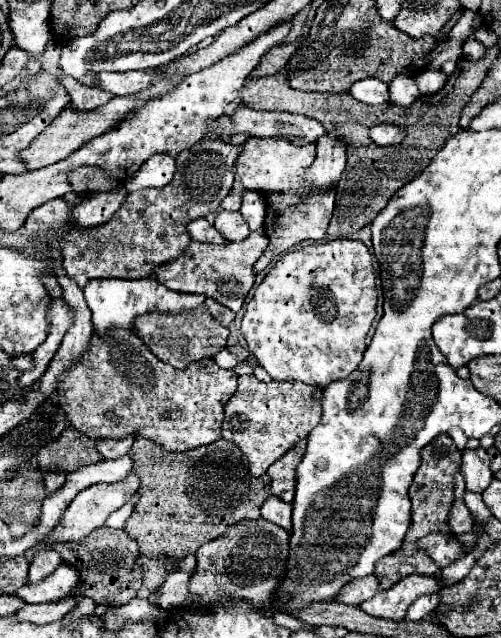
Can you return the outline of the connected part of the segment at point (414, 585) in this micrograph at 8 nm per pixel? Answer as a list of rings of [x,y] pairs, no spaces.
[[[410,575],[392,585],[386,591],[380,591],[376,597],[360,603],[360,609],[372,617],[384,617],[392,621],[404,619],[404,613],[412,601],[424,593],[434,593],[440,589],[440,583],[426,575]]]

